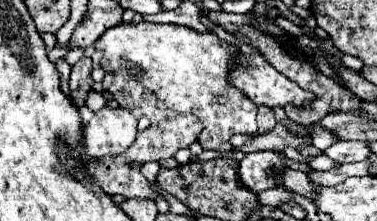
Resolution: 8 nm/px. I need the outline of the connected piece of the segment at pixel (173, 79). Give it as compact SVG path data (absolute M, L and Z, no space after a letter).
M141 21L137 25L119 23L107 29L107 33L103 33L99 41L95 41L95 49L103 51L101 67L105 71L103 77L105 89L119 101L123 109L129 109L137 119L149 117L151 123L155 123L163 121L165 117L173 117L175 113L195 113L205 125L203 133L197 139L203 149L217 149L237 133L247 133L247 135L257 133L257 121L255 121L257 107L249 107L249 99L243 97L243 93L227 81L233 59L237 57L235 45L229 45L209 33L201 35L189 27Z

